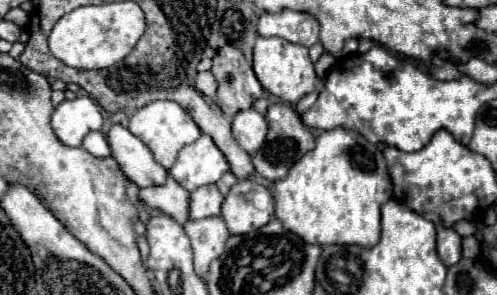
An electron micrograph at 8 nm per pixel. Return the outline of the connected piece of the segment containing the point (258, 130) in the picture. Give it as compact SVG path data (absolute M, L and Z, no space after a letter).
M245 109L245 111L239 111L233 117L231 129L233 129L233 137L237 139L237 143L249 155L253 155L263 145L263 141L265 141L267 121L255 109Z

